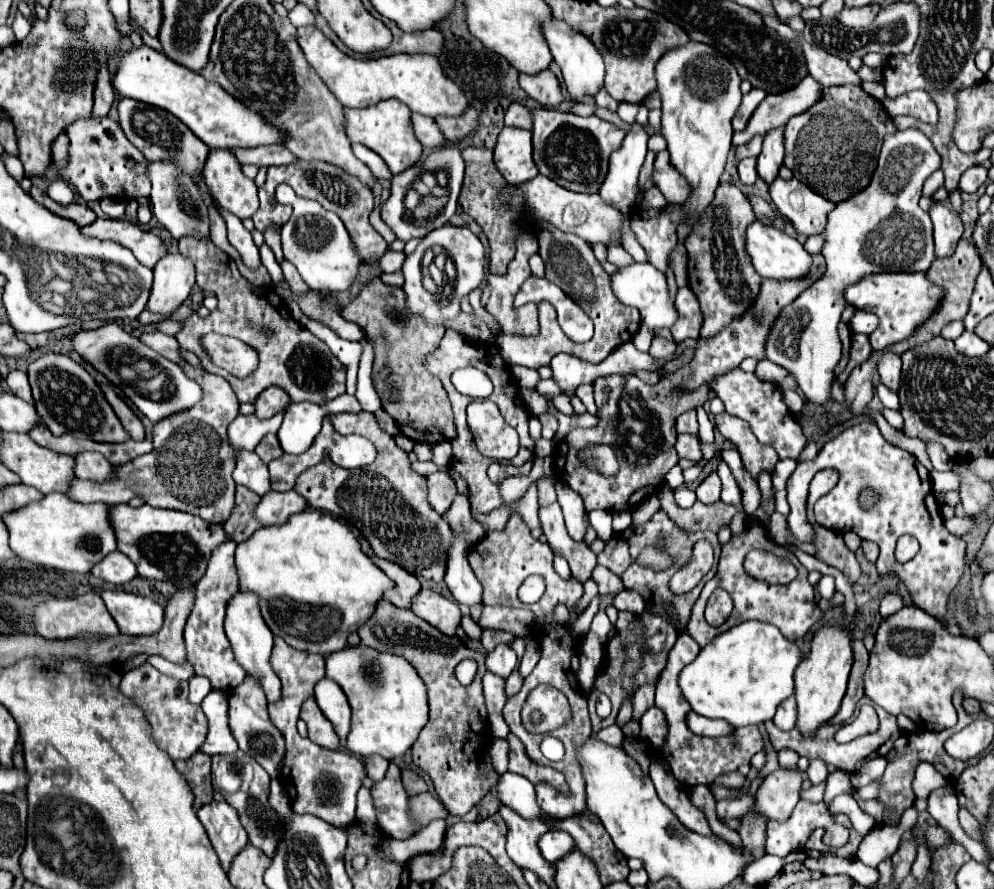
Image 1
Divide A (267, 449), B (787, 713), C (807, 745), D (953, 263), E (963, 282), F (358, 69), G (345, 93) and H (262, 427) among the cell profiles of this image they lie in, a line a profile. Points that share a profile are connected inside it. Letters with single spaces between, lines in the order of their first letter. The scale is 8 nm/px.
A
B
C
D E
F G
H

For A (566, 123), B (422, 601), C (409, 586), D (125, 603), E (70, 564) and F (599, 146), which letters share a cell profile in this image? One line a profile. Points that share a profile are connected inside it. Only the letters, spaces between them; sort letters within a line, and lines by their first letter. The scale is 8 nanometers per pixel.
A F
B
C
D
E

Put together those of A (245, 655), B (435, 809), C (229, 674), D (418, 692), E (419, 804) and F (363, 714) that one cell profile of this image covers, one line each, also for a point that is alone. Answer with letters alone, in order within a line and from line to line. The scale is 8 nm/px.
A
B E
C
D F

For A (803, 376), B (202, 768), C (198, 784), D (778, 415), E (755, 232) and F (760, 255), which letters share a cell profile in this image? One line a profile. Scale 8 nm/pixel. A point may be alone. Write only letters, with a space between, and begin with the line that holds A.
A
B C
D
E F

